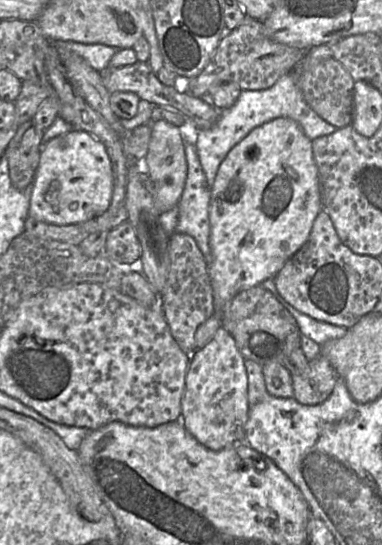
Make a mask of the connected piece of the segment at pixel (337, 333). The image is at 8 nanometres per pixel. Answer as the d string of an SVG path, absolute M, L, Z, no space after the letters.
M282 297L276 299L290 312L294 317L300 333L313 340L318 345L322 345L328 340L338 339L346 334L347 329L329 323L317 321L296 310L288 304Z

